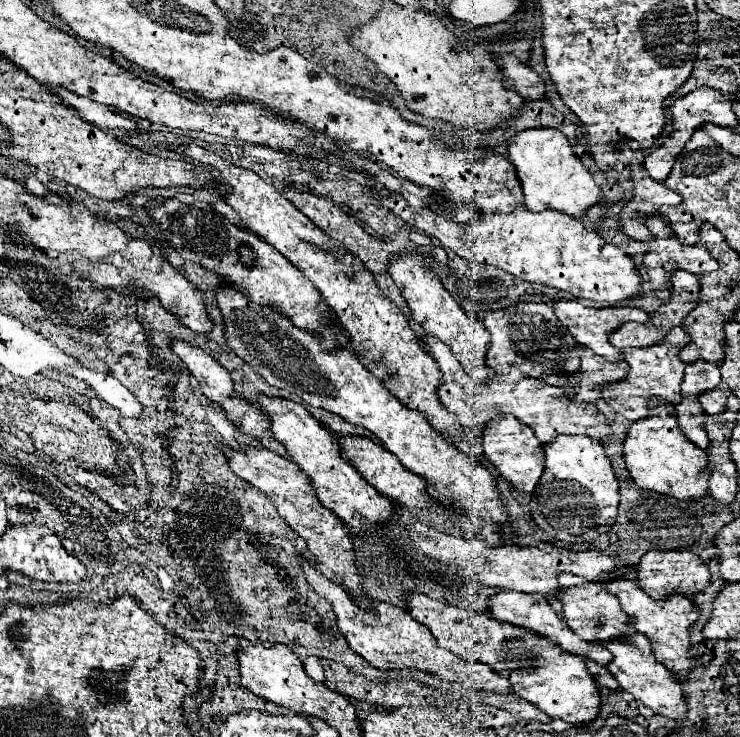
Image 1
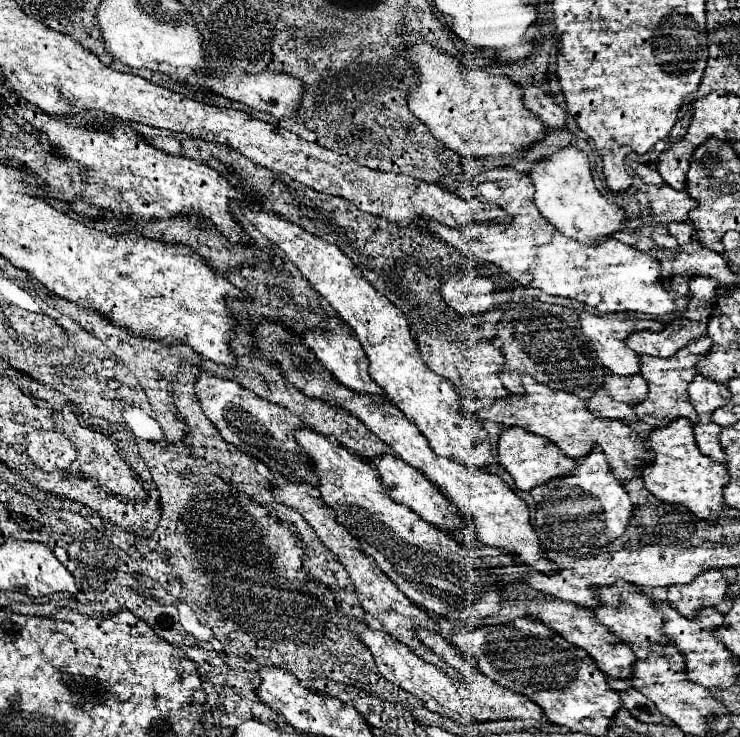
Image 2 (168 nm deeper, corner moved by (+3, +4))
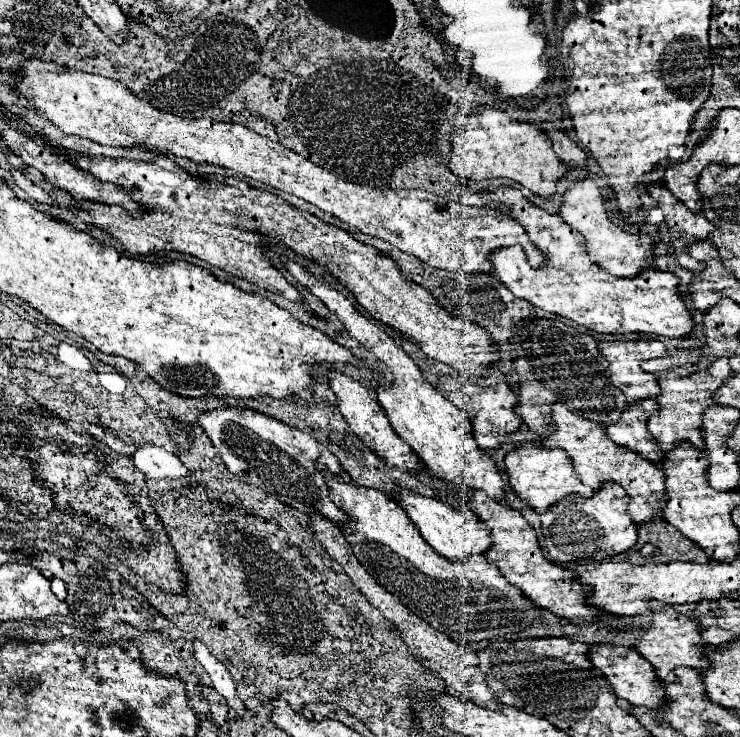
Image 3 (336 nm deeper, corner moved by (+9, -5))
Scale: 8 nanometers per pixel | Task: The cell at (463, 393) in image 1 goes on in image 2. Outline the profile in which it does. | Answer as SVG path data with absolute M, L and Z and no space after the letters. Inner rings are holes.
M521 375L521 379L523 379L523 389L525 389L523 395L501 397L501 399L493 401L489 407L479 409L475 413L475 417L483 419L483 421L495 421L503 427L509 427L509 425L525 427L525 429L533 431L535 435L551 439L569 457L581 457L597 443L603 449L607 463L619 481L639 475L637 467L641 465L641 461L649 459L649 453L645 451L645 441L639 433L629 429L623 421L603 419L603 417L593 415L585 407L583 399L579 399L573 393L549 389L547 385L535 381L531 375Z

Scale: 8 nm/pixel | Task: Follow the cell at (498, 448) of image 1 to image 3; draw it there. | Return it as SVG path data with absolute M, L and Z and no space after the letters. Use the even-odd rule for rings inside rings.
M535 446L517 448L505 456L505 468L507 468L507 476L509 476L509 484L513 492L539 514L545 514L553 504L561 502L569 494L593 496L593 490L585 486L575 474L571 456L559 448L553 448L553 450L535 448Z

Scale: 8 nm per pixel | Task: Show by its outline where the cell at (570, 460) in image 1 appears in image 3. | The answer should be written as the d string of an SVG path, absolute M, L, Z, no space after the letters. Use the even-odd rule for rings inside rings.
M615 482L605 484L593 498L579 502L561 500L539 516L545 556L555 564L593 564L631 550L637 544L637 526L627 512L627 504L629 498Z

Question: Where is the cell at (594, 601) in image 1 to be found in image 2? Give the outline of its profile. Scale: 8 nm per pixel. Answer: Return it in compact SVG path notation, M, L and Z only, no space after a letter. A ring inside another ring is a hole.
M621 579L611 586L597 588L596 592L599 594L601 603L597 607L593 607L595 621L601 623L603 627L607 627L625 645L629 645L639 659L647 657L649 643L667 645L665 639L661 639L661 615L657 615L657 611L653 611L649 598L635 585Z

